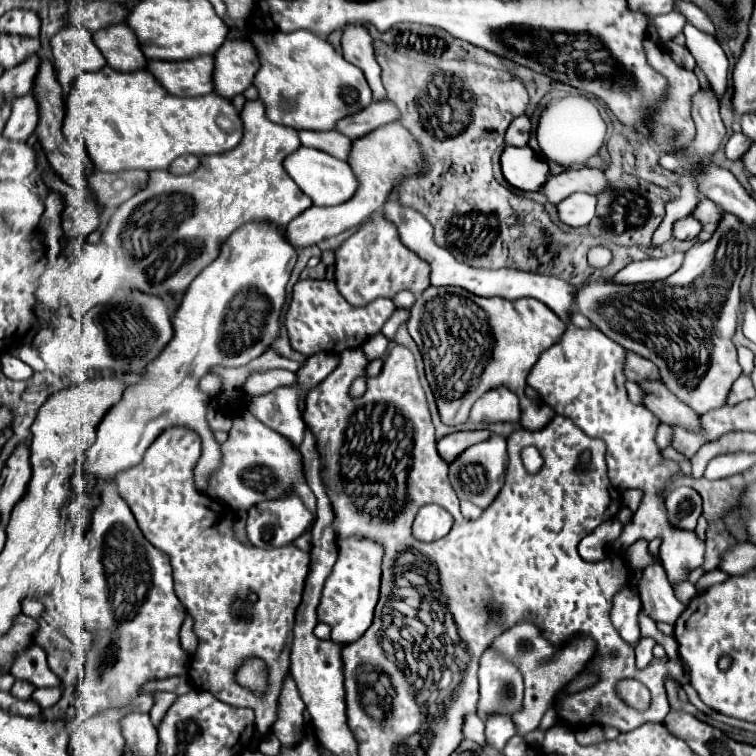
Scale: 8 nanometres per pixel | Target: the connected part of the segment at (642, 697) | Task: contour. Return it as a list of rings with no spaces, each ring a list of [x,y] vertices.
[[[621,681],[619,683],[619,695],[631,705],[635,705],[635,707],[647,707],[647,703],[649,703],[649,691],[639,683],[639,681]]]

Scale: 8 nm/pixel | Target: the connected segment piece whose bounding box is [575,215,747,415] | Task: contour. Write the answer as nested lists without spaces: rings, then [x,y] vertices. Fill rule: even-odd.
[[[723,215],[713,237],[691,247],[683,265],[671,277],[643,285],[615,285],[593,279],[577,293],[575,305],[609,339],[653,361],[665,387],[703,415],[727,403],[729,389],[741,375],[731,337],[741,311],[739,283],[745,269],[745,229],[735,215]]]

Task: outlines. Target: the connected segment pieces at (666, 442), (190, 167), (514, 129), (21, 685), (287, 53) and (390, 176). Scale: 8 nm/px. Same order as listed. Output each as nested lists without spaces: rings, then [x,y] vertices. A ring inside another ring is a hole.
[[[661,423],[659,427],[657,427],[657,435],[655,435],[655,443],[661,447],[661,449],[665,449],[665,447],[669,447],[671,445],[671,427],[669,425],[665,425],[665,423]]]
[[[183,155],[183,157],[175,159],[167,171],[173,175],[187,175],[187,173],[195,171],[197,165],[199,165],[199,159],[195,155]]]
[[[521,115],[519,119],[513,119],[505,133],[505,143],[507,145],[527,145],[529,137],[533,133],[533,123],[527,115]]]
[[[19,679],[19,681],[15,681],[15,685],[13,685],[13,689],[11,689],[11,695],[17,697],[17,699],[29,699],[33,691],[35,691],[35,685]]]
[[[261,31],[251,35],[251,41],[261,57],[255,87],[259,89],[259,97],[267,107],[267,117],[273,123],[297,131],[331,131],[339,119],[359,113],[373,101],[363,71],[345,61],[327,39],[321,39],[311,31]]]
[[[389,123],[383,125],[375,131],[371,131],[365,137],[359,137],[353,141],[349,165],[355,171],[355,175],[361,181],[359,191],[355,193],[353,199],[349,199],[343,205],[337,207],[309,207],[303,211],[299,217],[295,217],[287,227],[285,227],[285,237],[289,243],[295,247],[307,247],[307,245],[317,245],[319,241],[339,235],[351,227],[357,227],[363,223],[371,213],[381,211],[383,205],[387,203],[391,191],[401,185],[403,179],[413,177],[413,175],[425,175],[429,171],[429,163],[423,157],[421,145],[415,141],[415,137],[401,125],[401,123]]]

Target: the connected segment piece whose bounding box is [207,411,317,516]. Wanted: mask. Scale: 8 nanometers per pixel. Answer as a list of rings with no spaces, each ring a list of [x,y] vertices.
[[[245,411],[235,417],[233,429],[229,431],[229,439],[221,445],[221,451],[223,467],[211,479],[207,495],[227,503],[235,511],[249,511],[253,505],[261,501],[283,499],[295,493],[297,497],[301,497],[305,507],[311,509],[311,513],[316,516],[317,500],[303,477],[301,453],[283,435],[263,425],[251,413]]]

